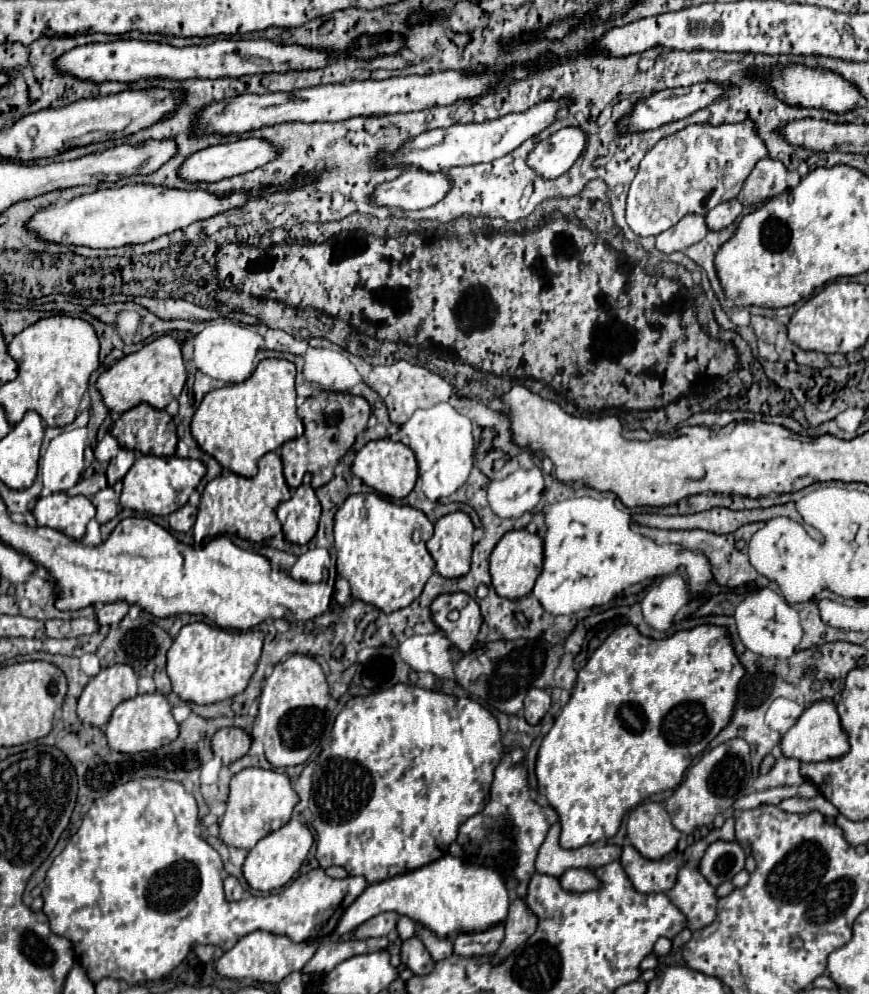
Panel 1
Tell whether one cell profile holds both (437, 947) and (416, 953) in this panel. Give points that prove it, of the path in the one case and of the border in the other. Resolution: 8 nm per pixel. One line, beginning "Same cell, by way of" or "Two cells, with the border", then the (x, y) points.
Two cells, with the border (418, 934), (419, 939), (421, 939), (421, 941), (424, 943), (426, 950), (428, 950), (428, 952), (432, 955), (432, 958), (435, 960), (435, 963)

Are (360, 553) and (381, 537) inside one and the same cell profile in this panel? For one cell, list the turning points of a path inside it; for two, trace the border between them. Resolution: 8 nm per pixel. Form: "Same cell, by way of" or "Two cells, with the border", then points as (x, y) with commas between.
Same cell, by way of (372, 536)

